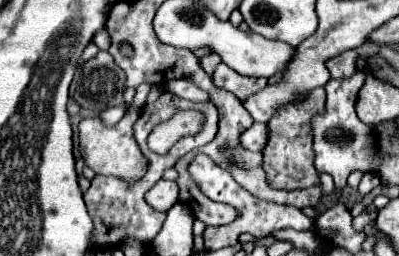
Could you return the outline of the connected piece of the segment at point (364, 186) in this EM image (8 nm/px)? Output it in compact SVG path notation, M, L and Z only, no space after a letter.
M364 173L362 181L358 185L358 191L360 191L360 195L368 195L378 185L380 185L380 177L376 173Z

